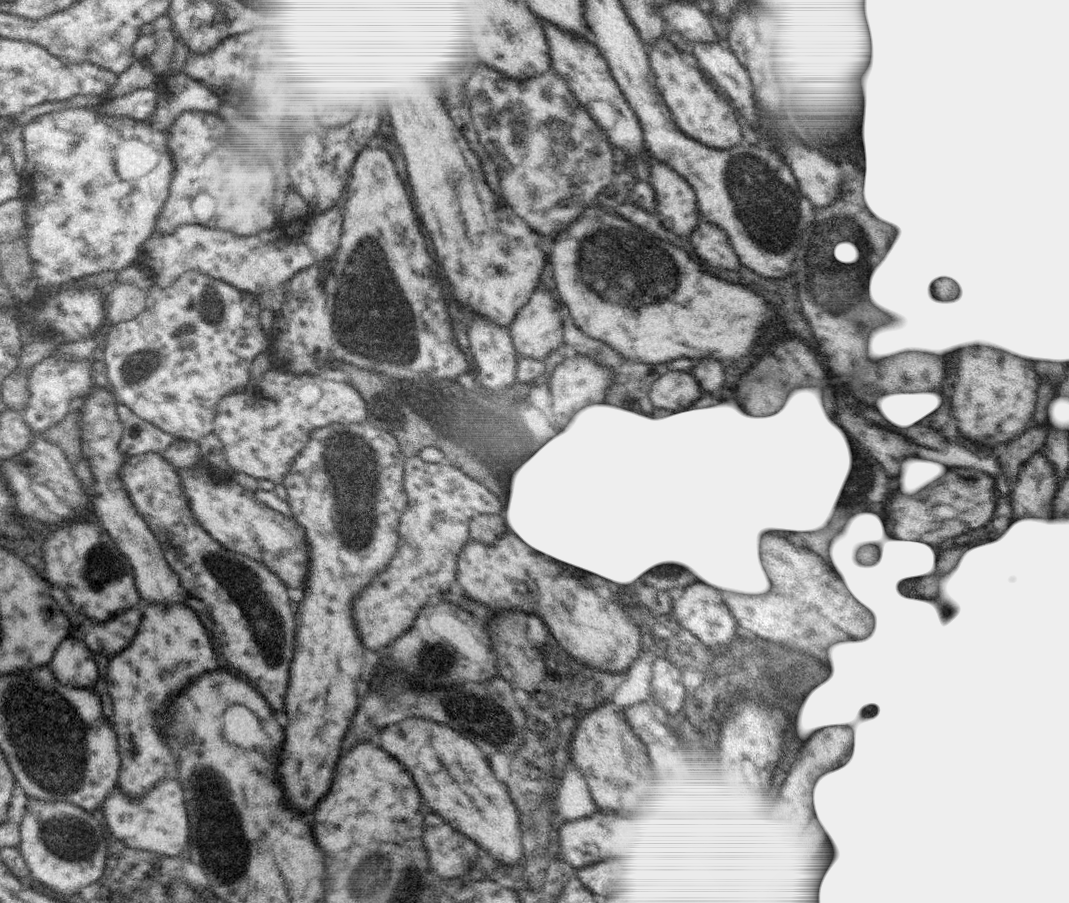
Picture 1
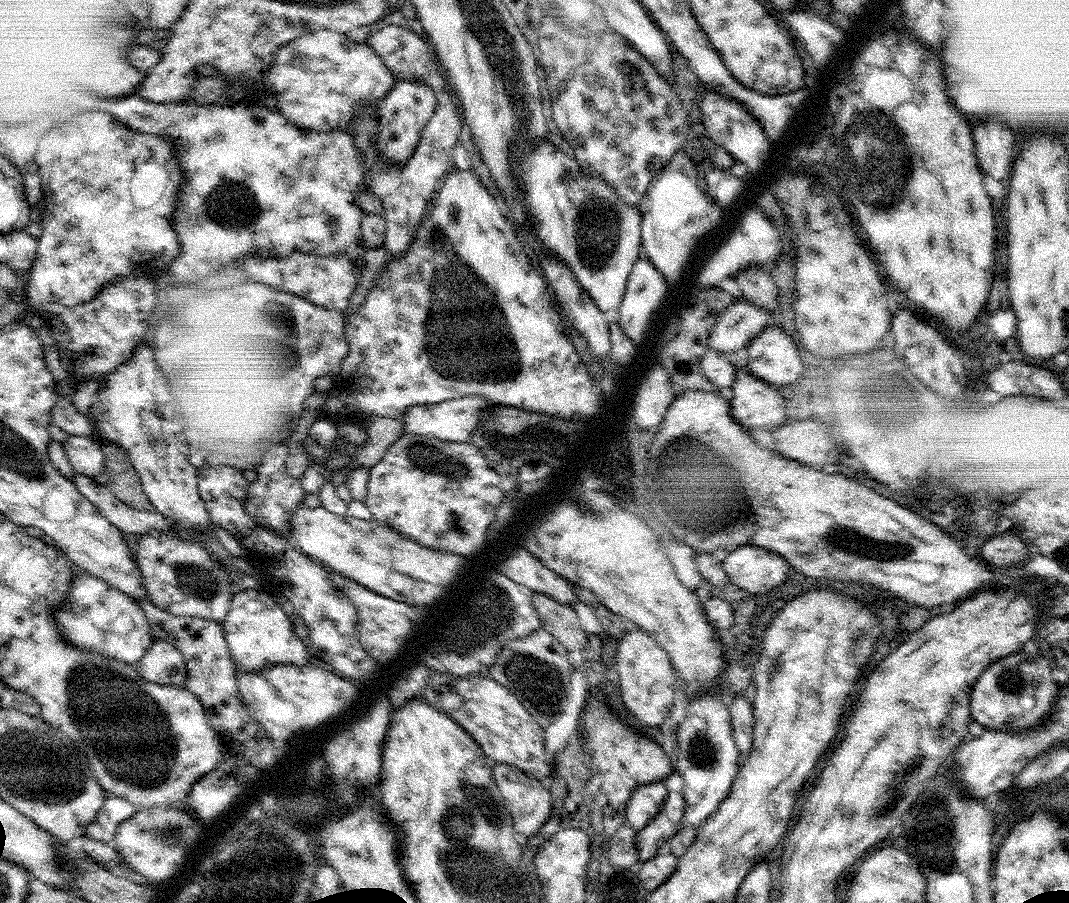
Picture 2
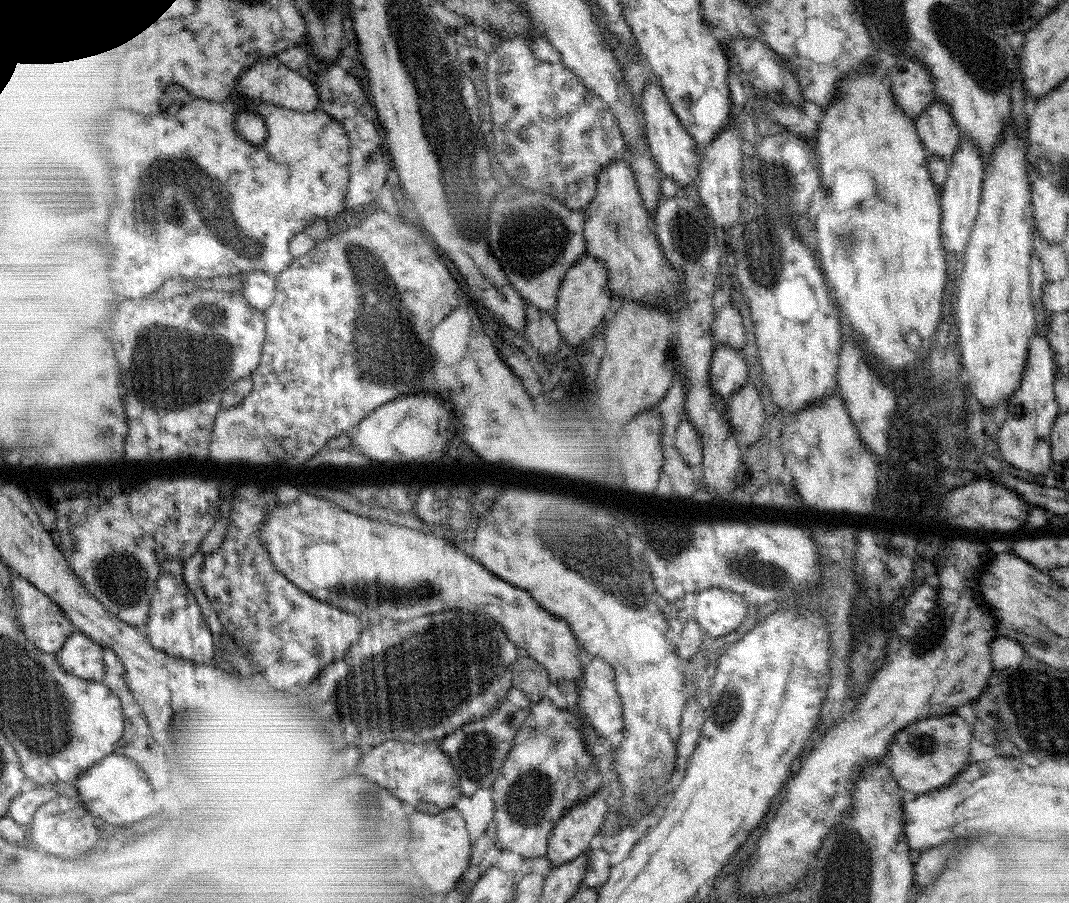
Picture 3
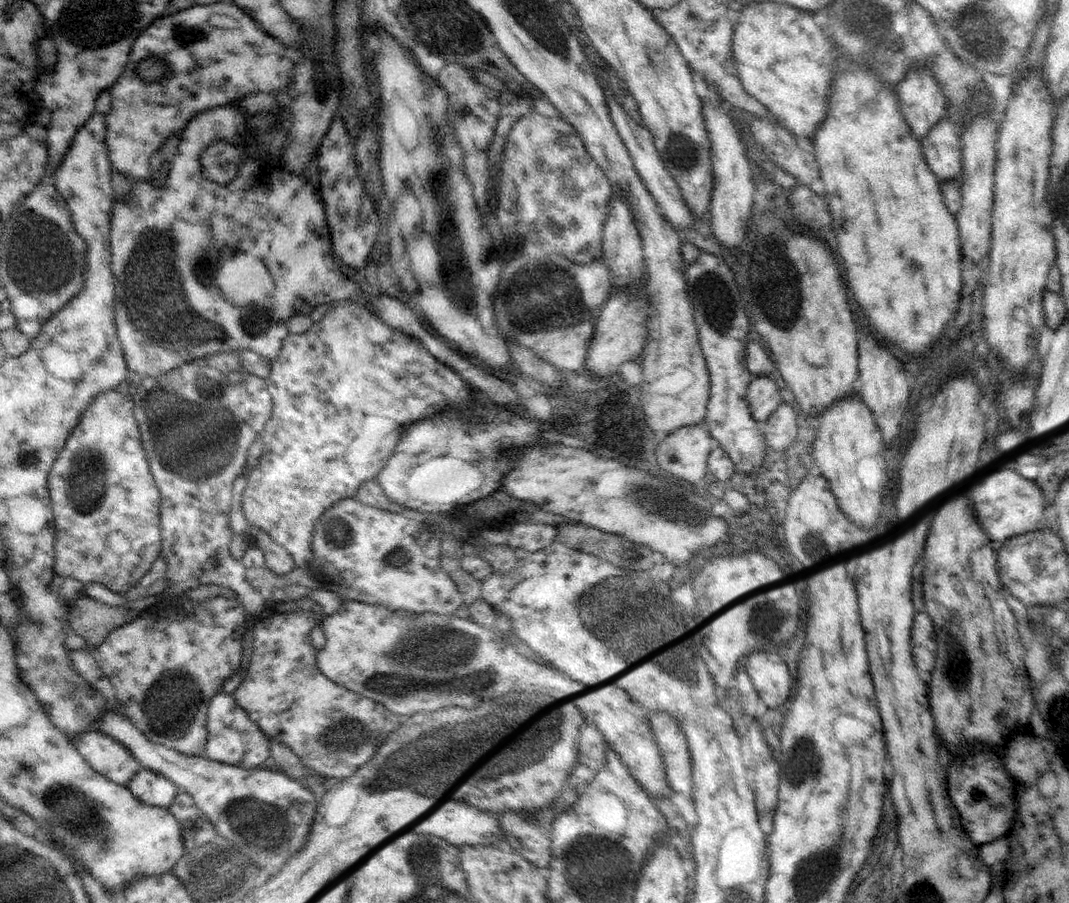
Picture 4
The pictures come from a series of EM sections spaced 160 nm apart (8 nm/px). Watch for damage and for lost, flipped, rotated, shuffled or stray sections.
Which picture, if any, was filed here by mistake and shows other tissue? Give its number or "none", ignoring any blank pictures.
none

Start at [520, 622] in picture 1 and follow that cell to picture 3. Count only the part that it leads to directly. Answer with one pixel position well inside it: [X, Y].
[528, 675]

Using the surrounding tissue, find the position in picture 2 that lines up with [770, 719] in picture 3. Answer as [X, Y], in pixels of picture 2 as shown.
[830, 666]

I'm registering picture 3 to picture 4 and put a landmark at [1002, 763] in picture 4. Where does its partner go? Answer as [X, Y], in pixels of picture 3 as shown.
[945, 710]

